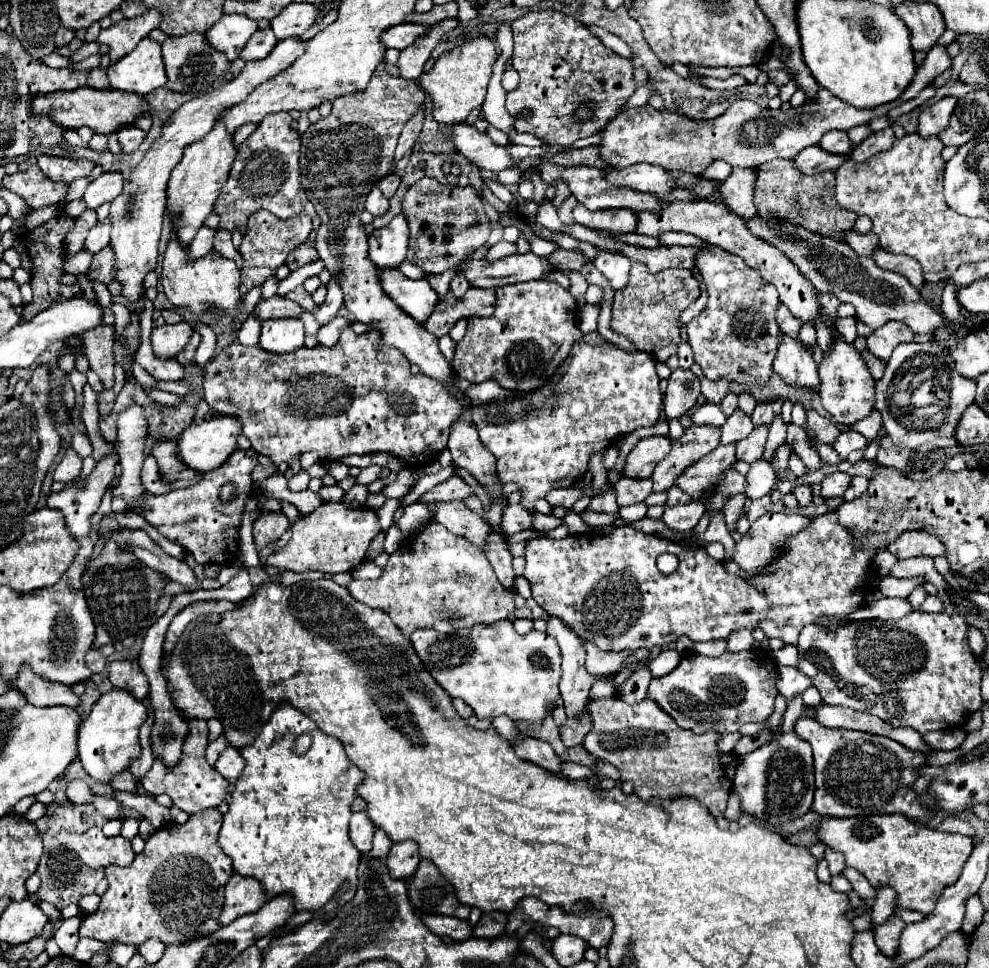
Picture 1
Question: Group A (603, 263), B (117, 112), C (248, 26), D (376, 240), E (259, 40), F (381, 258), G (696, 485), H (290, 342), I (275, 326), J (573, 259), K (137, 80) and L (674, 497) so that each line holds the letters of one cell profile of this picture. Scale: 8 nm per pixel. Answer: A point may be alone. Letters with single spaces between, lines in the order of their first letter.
A
B
C
D F
E
G
H I
J
K
L

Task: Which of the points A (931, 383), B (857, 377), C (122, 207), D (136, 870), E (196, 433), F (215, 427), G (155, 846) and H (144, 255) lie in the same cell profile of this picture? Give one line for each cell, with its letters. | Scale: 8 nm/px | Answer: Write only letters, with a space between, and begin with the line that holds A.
A
B
C H
D G
E F

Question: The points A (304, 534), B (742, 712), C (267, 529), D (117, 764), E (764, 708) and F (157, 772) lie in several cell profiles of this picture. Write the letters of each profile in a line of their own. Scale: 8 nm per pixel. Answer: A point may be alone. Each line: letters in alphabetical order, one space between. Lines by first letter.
A
B E
C
D
F

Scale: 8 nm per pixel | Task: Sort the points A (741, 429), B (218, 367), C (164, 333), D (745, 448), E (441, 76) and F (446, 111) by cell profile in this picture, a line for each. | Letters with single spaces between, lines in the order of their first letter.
A
B
C
D
E F

